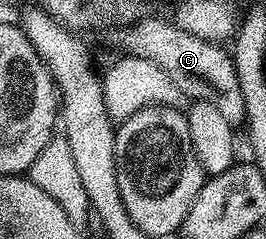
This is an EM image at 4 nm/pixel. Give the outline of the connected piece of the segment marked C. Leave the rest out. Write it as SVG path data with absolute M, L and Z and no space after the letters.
M146 16L135 24L116 29L110 40L116 47L123 48L121 51L125 55L139 56L160 66L183 97L190 96L191 101L203 100L216 106L216 110L220 110L232 125L238 126L245 121L244 94L240 94L234 57L227 49L226 52L222 49L225 47L221 43L196 38L196 34L180 30L180 26L169 19L157 20L154 16Z

